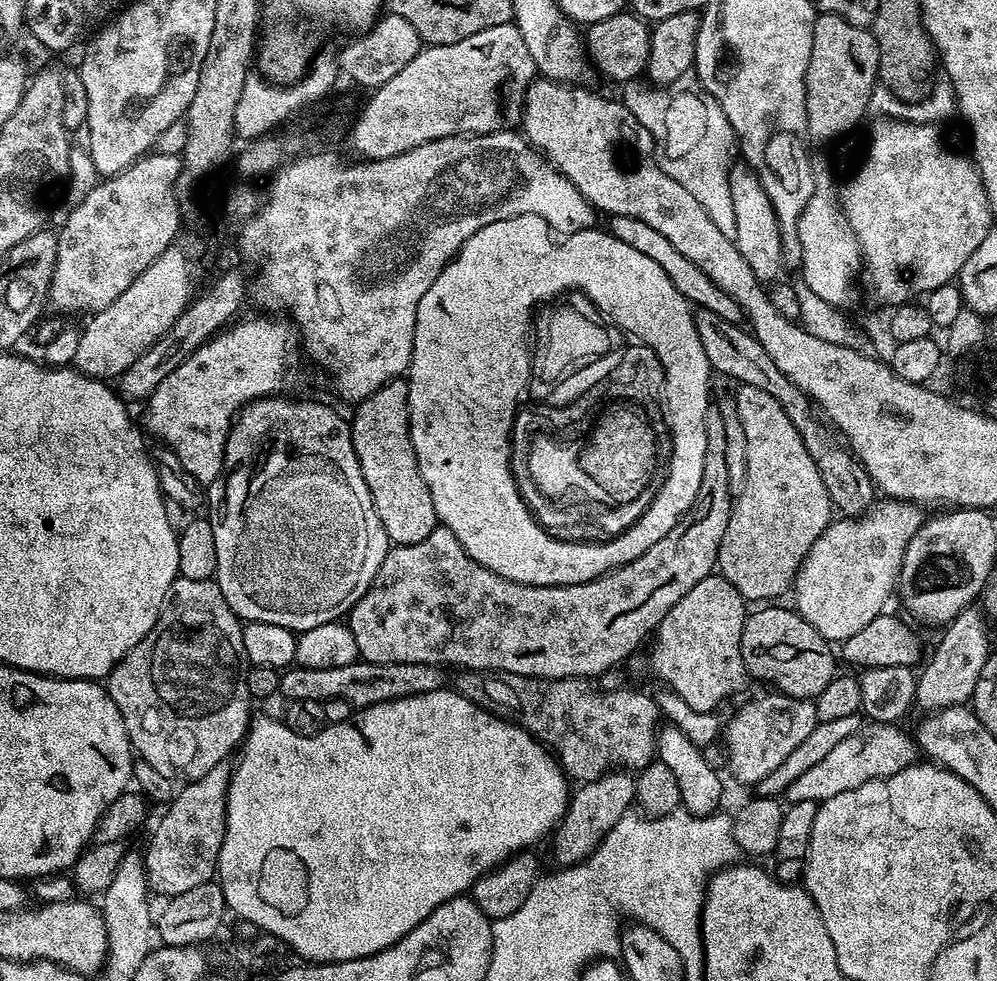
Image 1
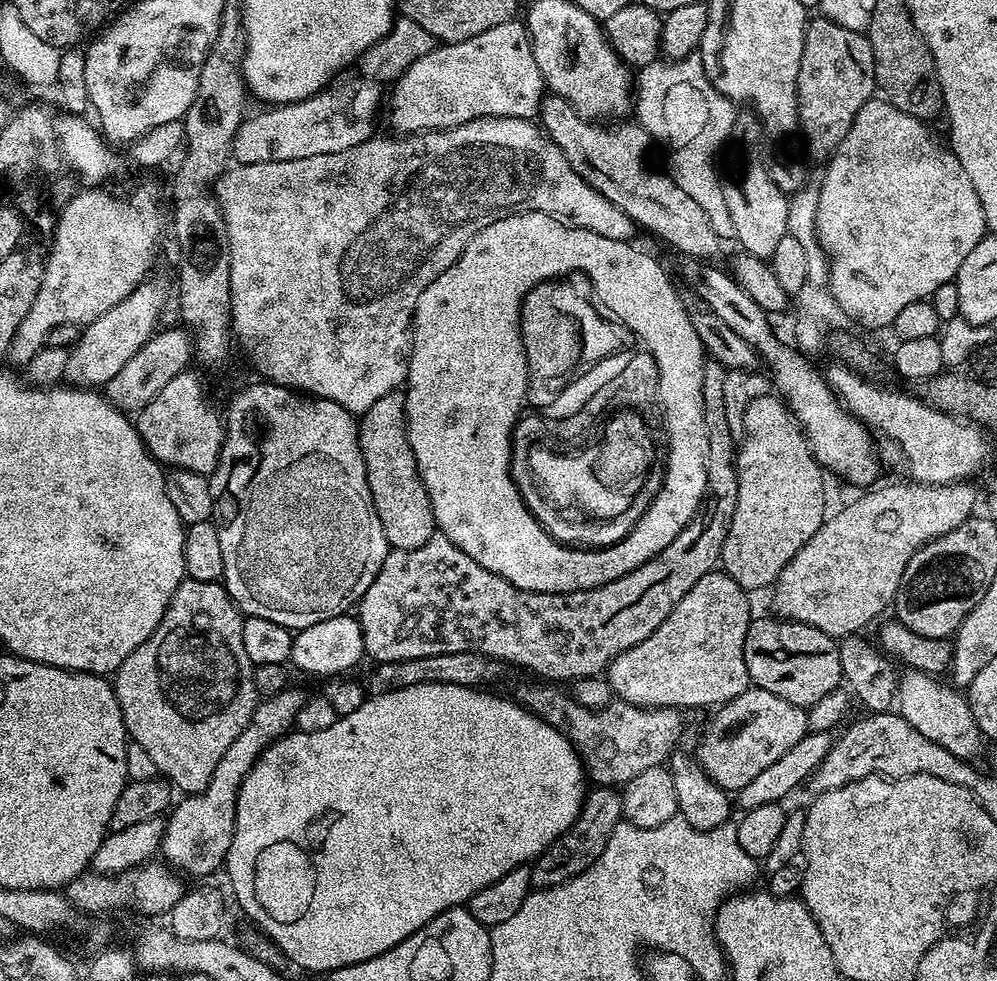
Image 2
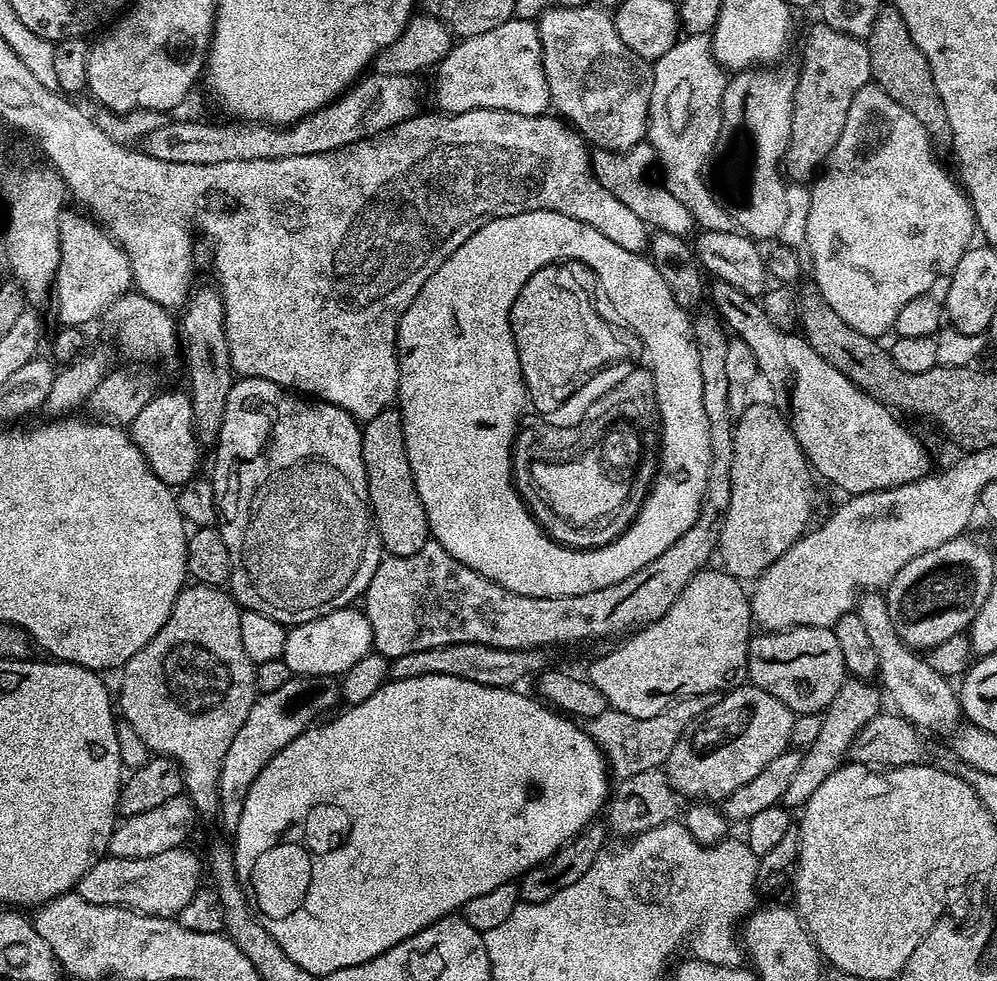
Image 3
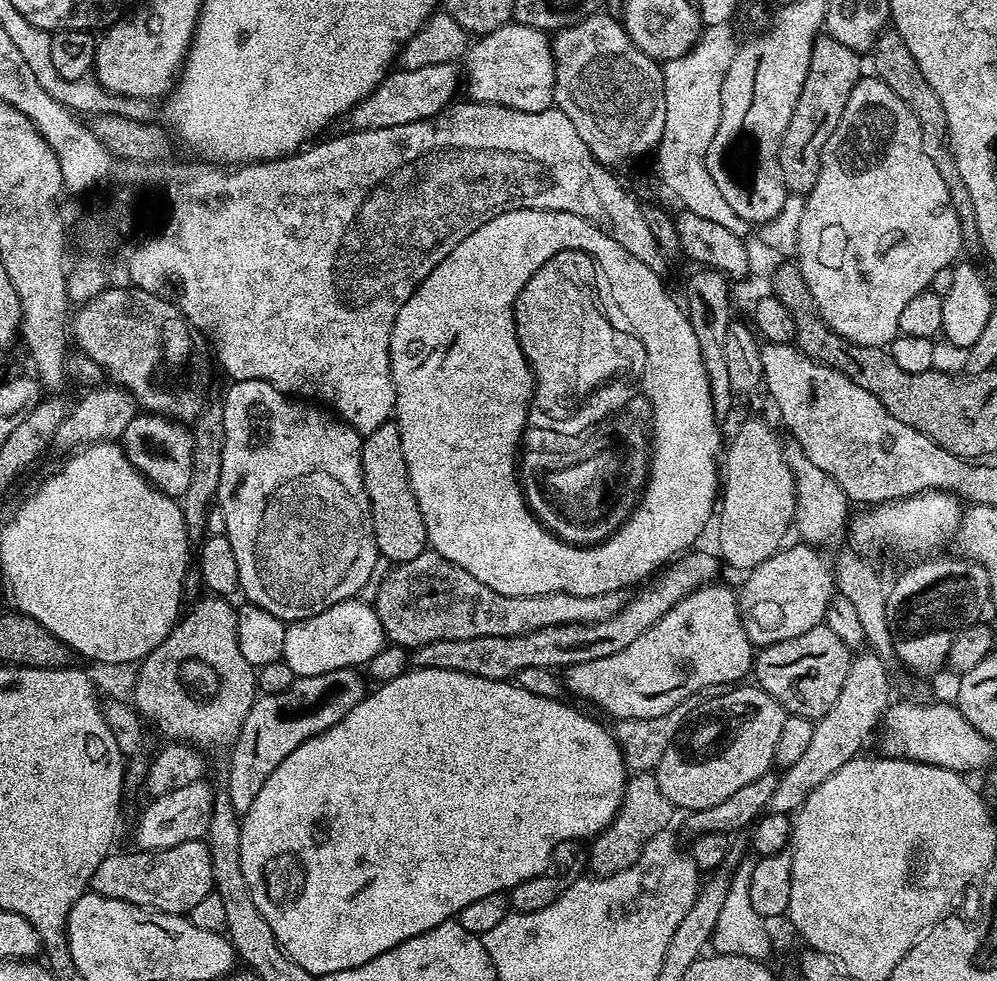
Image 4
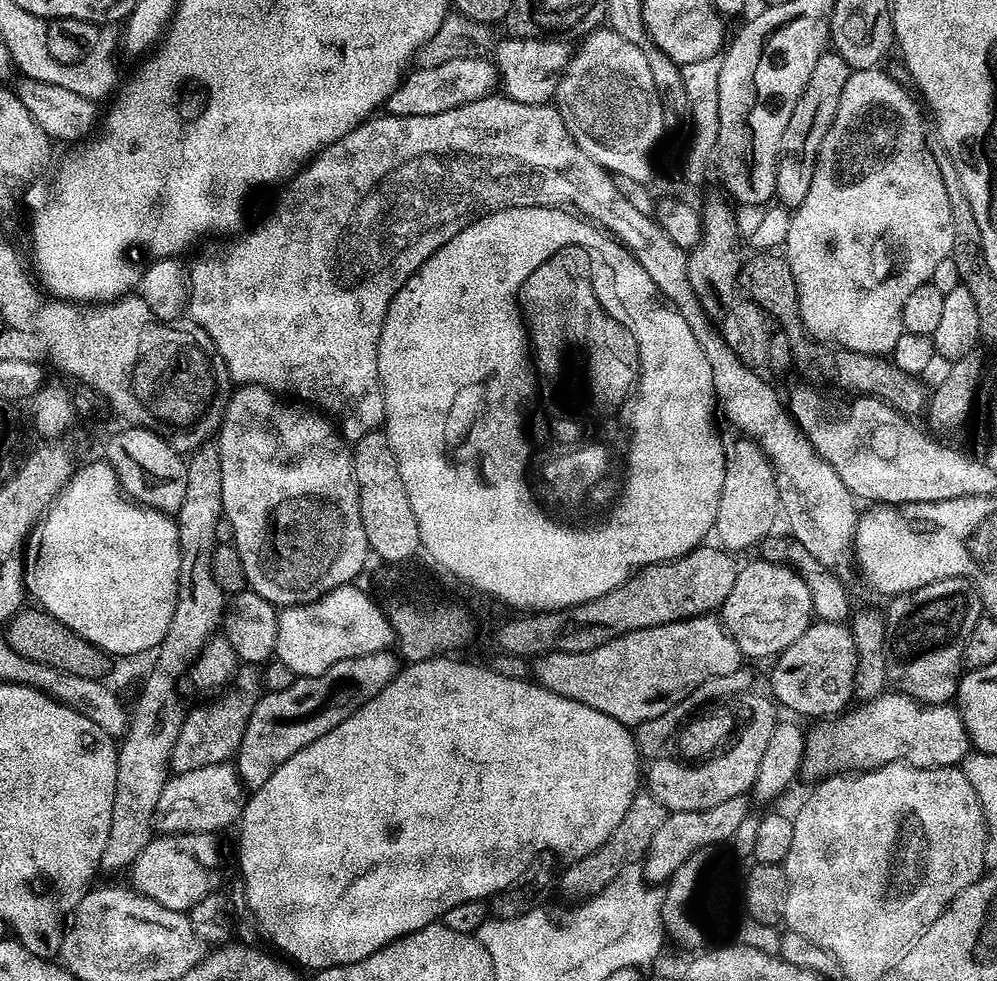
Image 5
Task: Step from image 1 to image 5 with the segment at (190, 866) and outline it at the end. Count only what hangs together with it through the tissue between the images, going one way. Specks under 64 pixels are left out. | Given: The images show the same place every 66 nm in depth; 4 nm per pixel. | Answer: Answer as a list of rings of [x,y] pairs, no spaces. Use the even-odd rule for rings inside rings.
[[[395,651],[362,654],[358,658],[346,658],[346,662],[334,662],[330,670],[317,676],[298,676],[286,690],[264,692],[250,714],[250,722],[246,722],[246,734],[242,734],[240,749],[234,757],[234,767],[244,788],[260,788],[262,782],[266,782],[266,778],[270,778],[270,774],[274,774],[274,770],[278,770],[282,762],[286,762],[286,758],[294,758],[294,754],[298,754],[302,746],[310,746],[310,742],[322,738],[322,734],[330,734],[330,730],[334,730],[338,722],[346,722],[346,718],[350,718],[350,714],[354,714],[354,710],[358,710],[366,702],[370,702],[374,694],[382,694],[382,690],[386,690],[386,686],[390,686],[390,682],[396,679],[401,667]]]

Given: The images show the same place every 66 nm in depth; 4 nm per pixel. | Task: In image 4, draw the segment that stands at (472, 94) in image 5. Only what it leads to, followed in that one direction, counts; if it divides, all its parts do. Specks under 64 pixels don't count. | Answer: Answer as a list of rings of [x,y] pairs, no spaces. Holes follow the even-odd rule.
[[[455,63],[438,66],[422,66],[422,70],[389,71],[380,85],[362,102],[358,102],[348,113],[347,123],[358,132],[368,128],[385,128],[386,126],[402,126],[406,122],[430,120],[439,116],[445,108],[457,99],[456,91],[462,88],[462,72],[456,69]]]

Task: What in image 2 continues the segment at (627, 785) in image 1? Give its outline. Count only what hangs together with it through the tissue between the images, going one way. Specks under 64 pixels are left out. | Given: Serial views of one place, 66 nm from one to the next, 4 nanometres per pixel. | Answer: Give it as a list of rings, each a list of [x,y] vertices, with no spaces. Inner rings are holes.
[[[596,786],[584,797],[584,805],[566,831],[556,843],[551,844],[541,856],[531,861],[528,873],[532,879],[533,889],[553,888],[565,884],[570,878],[582,874],[606,850],[610,834],[622,822],[622,802],[620,792],[612,786]],[[593,791],[593,792],[592,792]]]

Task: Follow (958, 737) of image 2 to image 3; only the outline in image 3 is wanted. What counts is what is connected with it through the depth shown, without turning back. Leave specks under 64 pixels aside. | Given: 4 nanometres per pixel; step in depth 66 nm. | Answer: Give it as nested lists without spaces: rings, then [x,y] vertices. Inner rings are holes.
[[[880,594],[861,595],[858,613],[877,654],[878,680],[887,699],[888,696],[892,699],[891,707],[925,733],[932,732],[935,728],[948,728],[951,724],[959,725],[962,713],[957,689],[953,685],[951,688],[948,685],[951,683],[942,674],[938,674],[938,670],[934,670],[927,659],[920,657],[919,660],[916,657],[919,655],[904,645],[902,638],[898,638],[898,630],[894,630],[894,622],[890,622],[887,599]]]

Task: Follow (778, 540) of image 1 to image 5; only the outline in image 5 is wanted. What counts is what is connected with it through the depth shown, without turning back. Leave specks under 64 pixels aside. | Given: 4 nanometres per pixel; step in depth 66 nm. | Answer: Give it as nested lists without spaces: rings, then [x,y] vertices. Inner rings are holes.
[[[740,438],[736,445],[727,449],[724,457],[724,481],[722,482],[722,498],[718,498],[718,514],[714,536],[729,553],[737,554],[743,548],[755,549],[765,537],[773,531],[772,523],[778,520],[780,495],[776,485],[776,471],[768,461],[768,455],[760,449],[760,445],[751,438]]]

